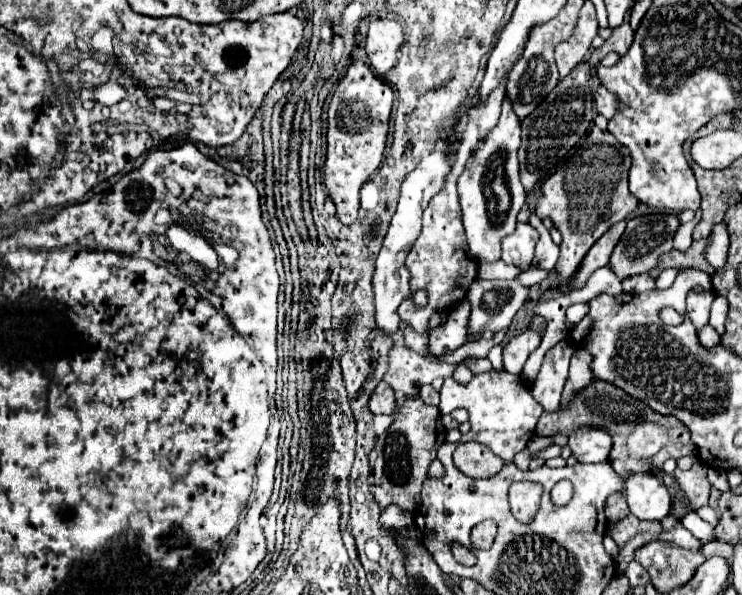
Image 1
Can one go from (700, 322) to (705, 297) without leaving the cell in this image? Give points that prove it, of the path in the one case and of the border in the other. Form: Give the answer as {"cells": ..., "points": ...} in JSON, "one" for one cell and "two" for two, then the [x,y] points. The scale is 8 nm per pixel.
{"cells":"one","points":[[700,310]]}

